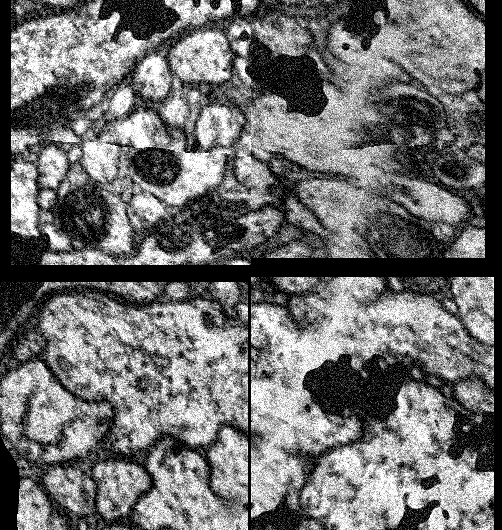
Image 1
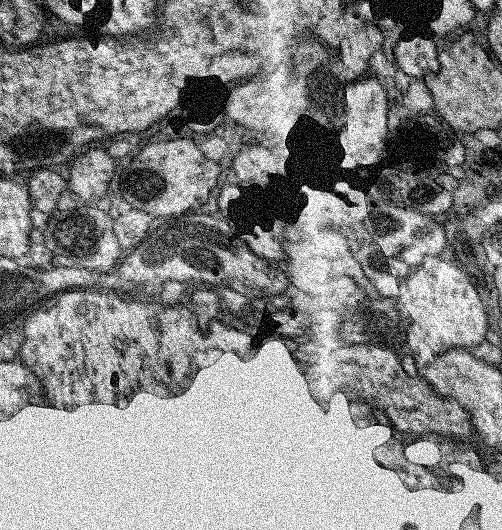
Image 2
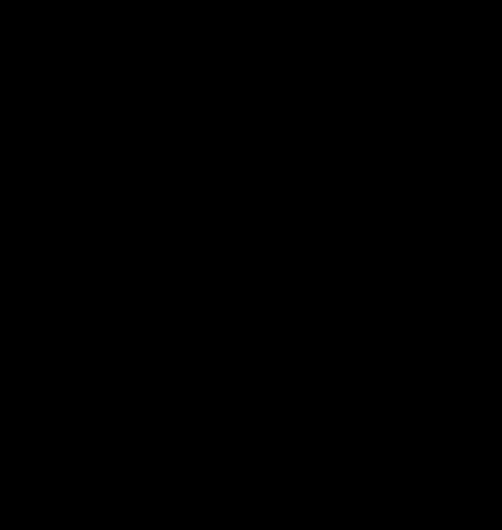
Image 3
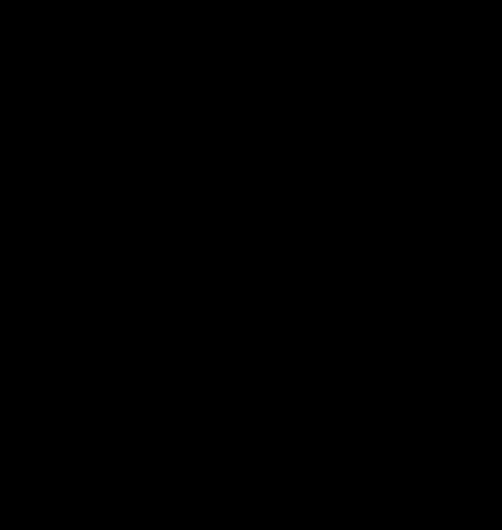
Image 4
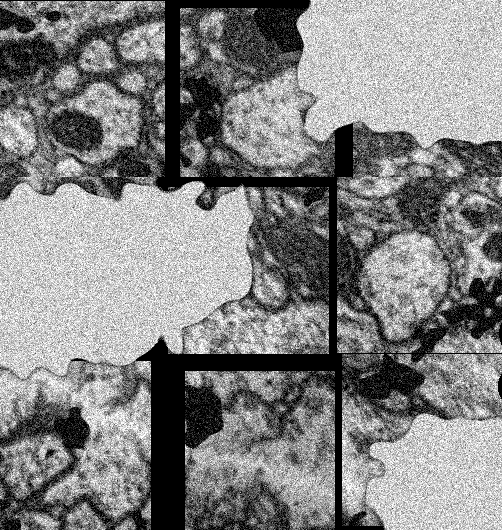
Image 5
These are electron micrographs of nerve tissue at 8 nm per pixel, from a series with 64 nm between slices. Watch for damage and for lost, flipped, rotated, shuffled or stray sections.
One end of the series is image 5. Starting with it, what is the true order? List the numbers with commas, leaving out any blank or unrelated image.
5, 1, 2

